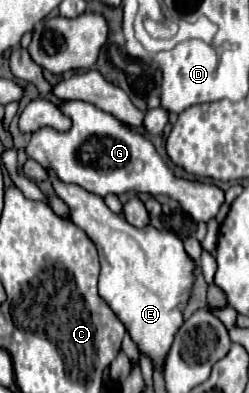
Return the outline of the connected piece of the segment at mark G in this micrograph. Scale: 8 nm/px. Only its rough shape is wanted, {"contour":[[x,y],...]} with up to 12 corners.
{"contour":[[86,101],[72,129],[32,133],[26,155],[100,197],[168,195],[196,221],[224,203],[174,177],[146,137]]}

